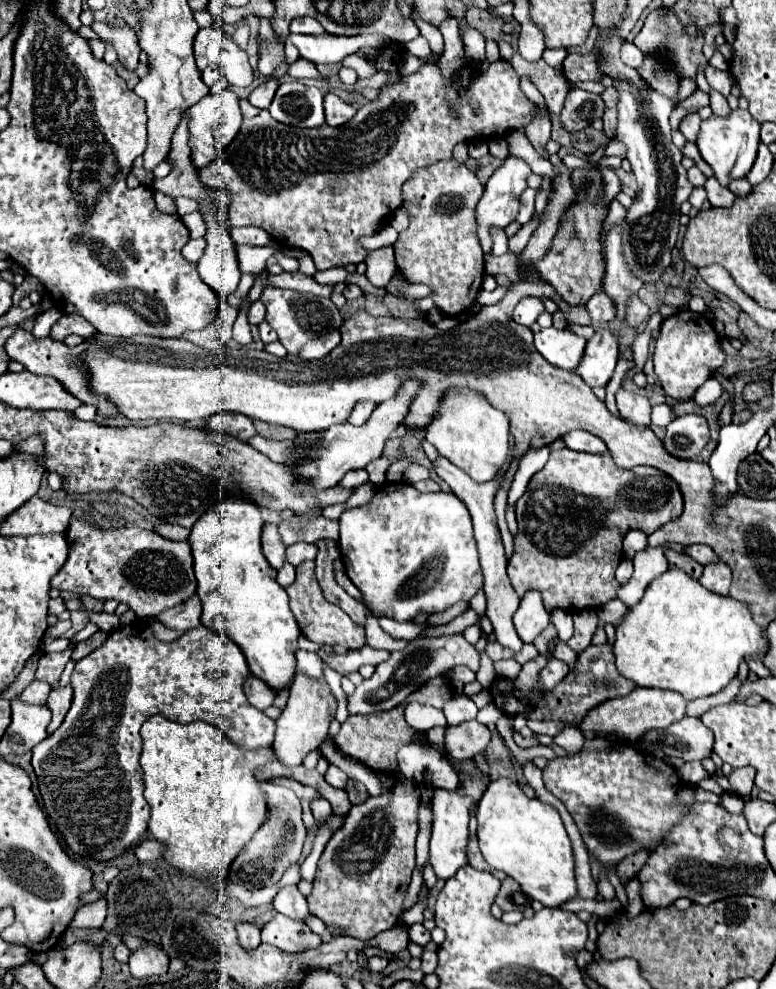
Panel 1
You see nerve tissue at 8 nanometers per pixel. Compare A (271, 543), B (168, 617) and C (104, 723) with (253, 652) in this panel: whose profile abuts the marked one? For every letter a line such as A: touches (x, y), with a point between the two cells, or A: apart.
A: touches (262, 551)
B: touches (201, 607)
C: touches (232, 642)

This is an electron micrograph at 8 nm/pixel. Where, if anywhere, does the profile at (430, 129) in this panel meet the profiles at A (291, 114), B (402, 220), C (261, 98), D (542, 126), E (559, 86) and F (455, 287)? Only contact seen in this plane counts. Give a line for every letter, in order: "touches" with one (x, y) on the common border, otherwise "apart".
A: touches (290, 125)
B: touches (393, 214)
C: touches (255, 106)
D: touches (531, 118)
E: touches (514, 69)
F: touches (414, 173)

